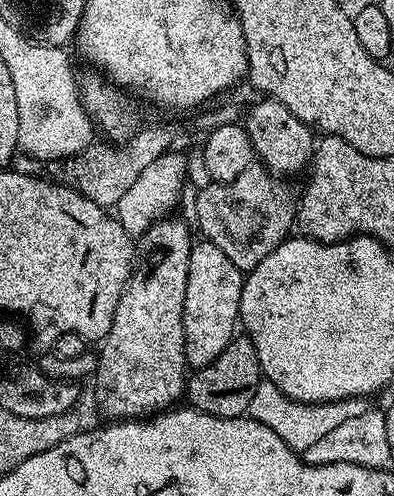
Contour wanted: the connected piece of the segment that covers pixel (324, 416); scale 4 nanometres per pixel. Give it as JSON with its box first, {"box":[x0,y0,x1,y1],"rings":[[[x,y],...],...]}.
{"box":[247,380,370,452],"rings":[[[261,380],[254,392],[254,400],[250,400],[250,408],[247,417],[266,424],[266,428],[278,432],[282,440],[290,449],[303,452],[310,444],[317,443],[322,436],[329,434],[335,427],[340,427],[352,416],[359,416],[370,409],[370,402],[367,397],[353,396],[343,398],[337,402],[296,402],[290,396],[286,396],[277,388],[273,382]]]}

